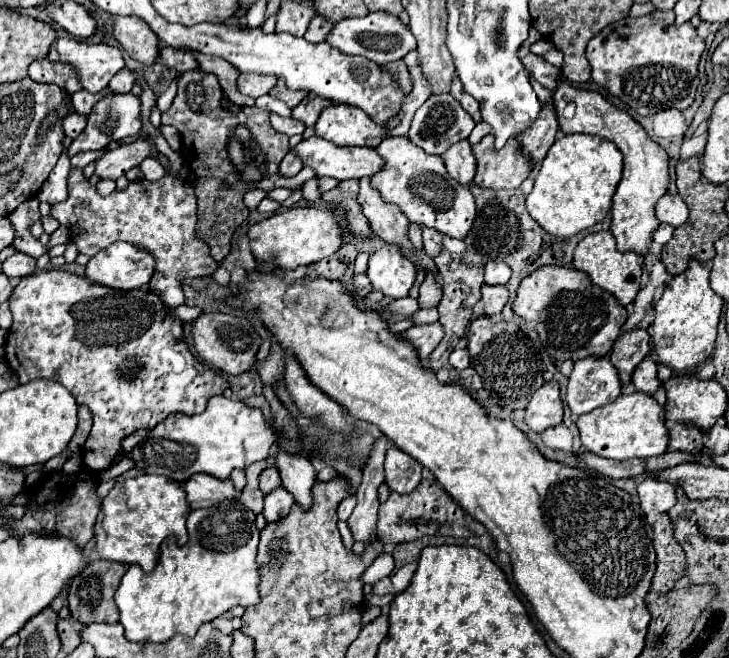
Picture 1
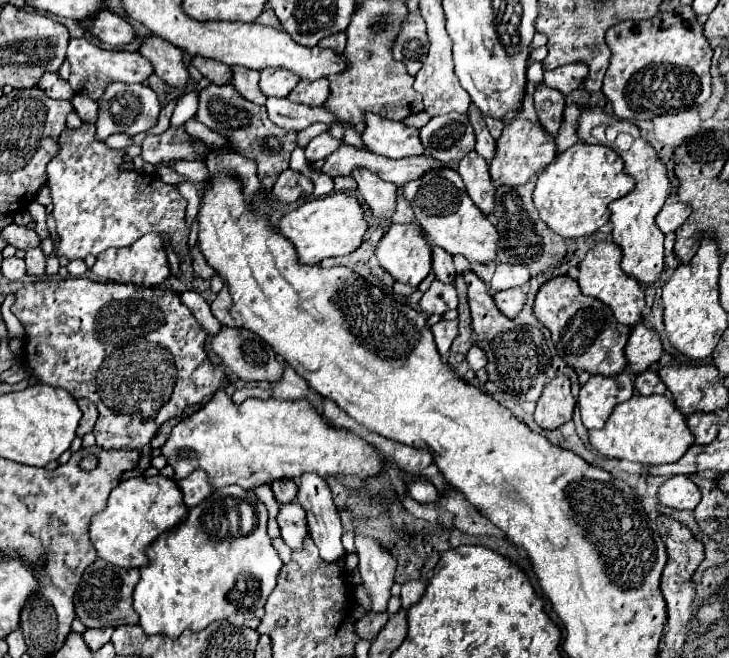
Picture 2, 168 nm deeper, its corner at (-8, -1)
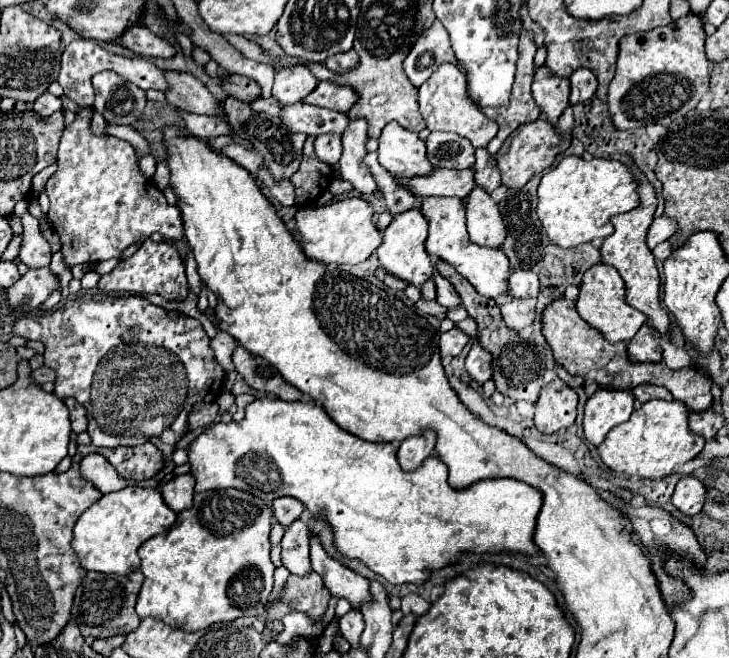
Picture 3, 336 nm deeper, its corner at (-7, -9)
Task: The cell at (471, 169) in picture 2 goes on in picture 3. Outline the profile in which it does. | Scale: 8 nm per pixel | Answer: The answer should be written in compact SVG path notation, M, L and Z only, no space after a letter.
M474 187L466 205L468 233L470 241L482 247L500 249L506 239L506 227L500 217L496 203L488 193L482 193L482 187Z

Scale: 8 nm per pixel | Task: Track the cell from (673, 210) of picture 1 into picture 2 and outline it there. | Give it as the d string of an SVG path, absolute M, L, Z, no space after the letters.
M677 201L677 203L667 203L667 205L659 211L655 223L659 225L659 229L661 229L663 233L669 233L669 231L677 231L677 229L687 221L689 215L691 215L691 207L687 207L687 203L681 203L681 201Z

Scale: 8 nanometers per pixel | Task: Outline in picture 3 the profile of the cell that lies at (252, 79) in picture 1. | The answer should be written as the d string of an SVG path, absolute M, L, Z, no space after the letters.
M294 65L280 69L276 73L272 95L284 105L292 105L310 95L310 91L314 91L316 85L318 79L314 79L314 75L306 65Z

